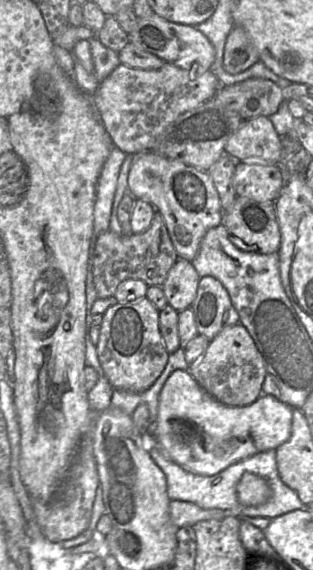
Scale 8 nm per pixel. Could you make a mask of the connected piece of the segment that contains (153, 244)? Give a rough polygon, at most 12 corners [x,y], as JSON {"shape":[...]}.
{"shape":[[156,210],[142,233],[108,229],[90,257],[97,297],[161,286],[178,258]]}

